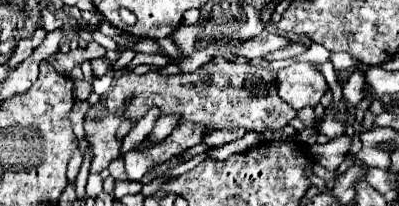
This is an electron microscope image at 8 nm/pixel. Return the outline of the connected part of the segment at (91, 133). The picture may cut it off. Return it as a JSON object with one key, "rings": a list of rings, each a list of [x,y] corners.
{"rings":[[[214,57],[204,67],[194,73],[178,73],[178,75],[160,75],[156,71],[148,71],[144,75],[136,75],[132,71],[120,75],[104,103],[104,117],[94,117],[84,121],[86,139],[92,143],[92,165],[90,173],[100,173],[108,167],[112,159],[118,157],[118,129],[124,121],[136,125],[152,107],[158,107],[162,115],[180,115],[178,125],[182,123],[200,123],[208,129],[246,129],[246,131],[268,131],[282,129],[296,117],[296,109],[292,109],[286,101],[278,97],[276,71],[268,63],[232,63],[222,57]]]}

